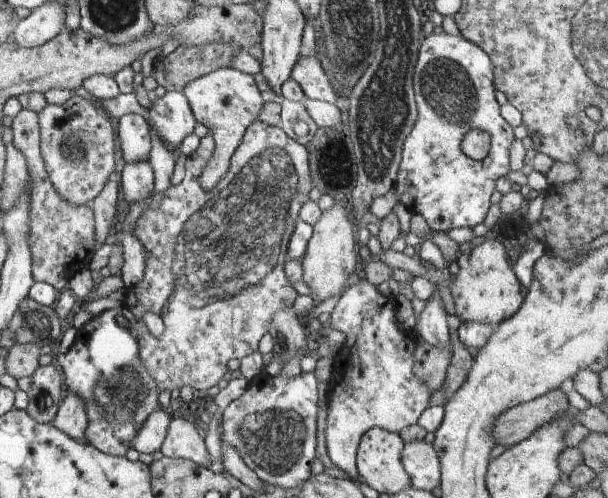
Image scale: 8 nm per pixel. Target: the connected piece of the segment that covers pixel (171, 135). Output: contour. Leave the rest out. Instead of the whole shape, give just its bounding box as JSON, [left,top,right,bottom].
[146,91,197,154]

